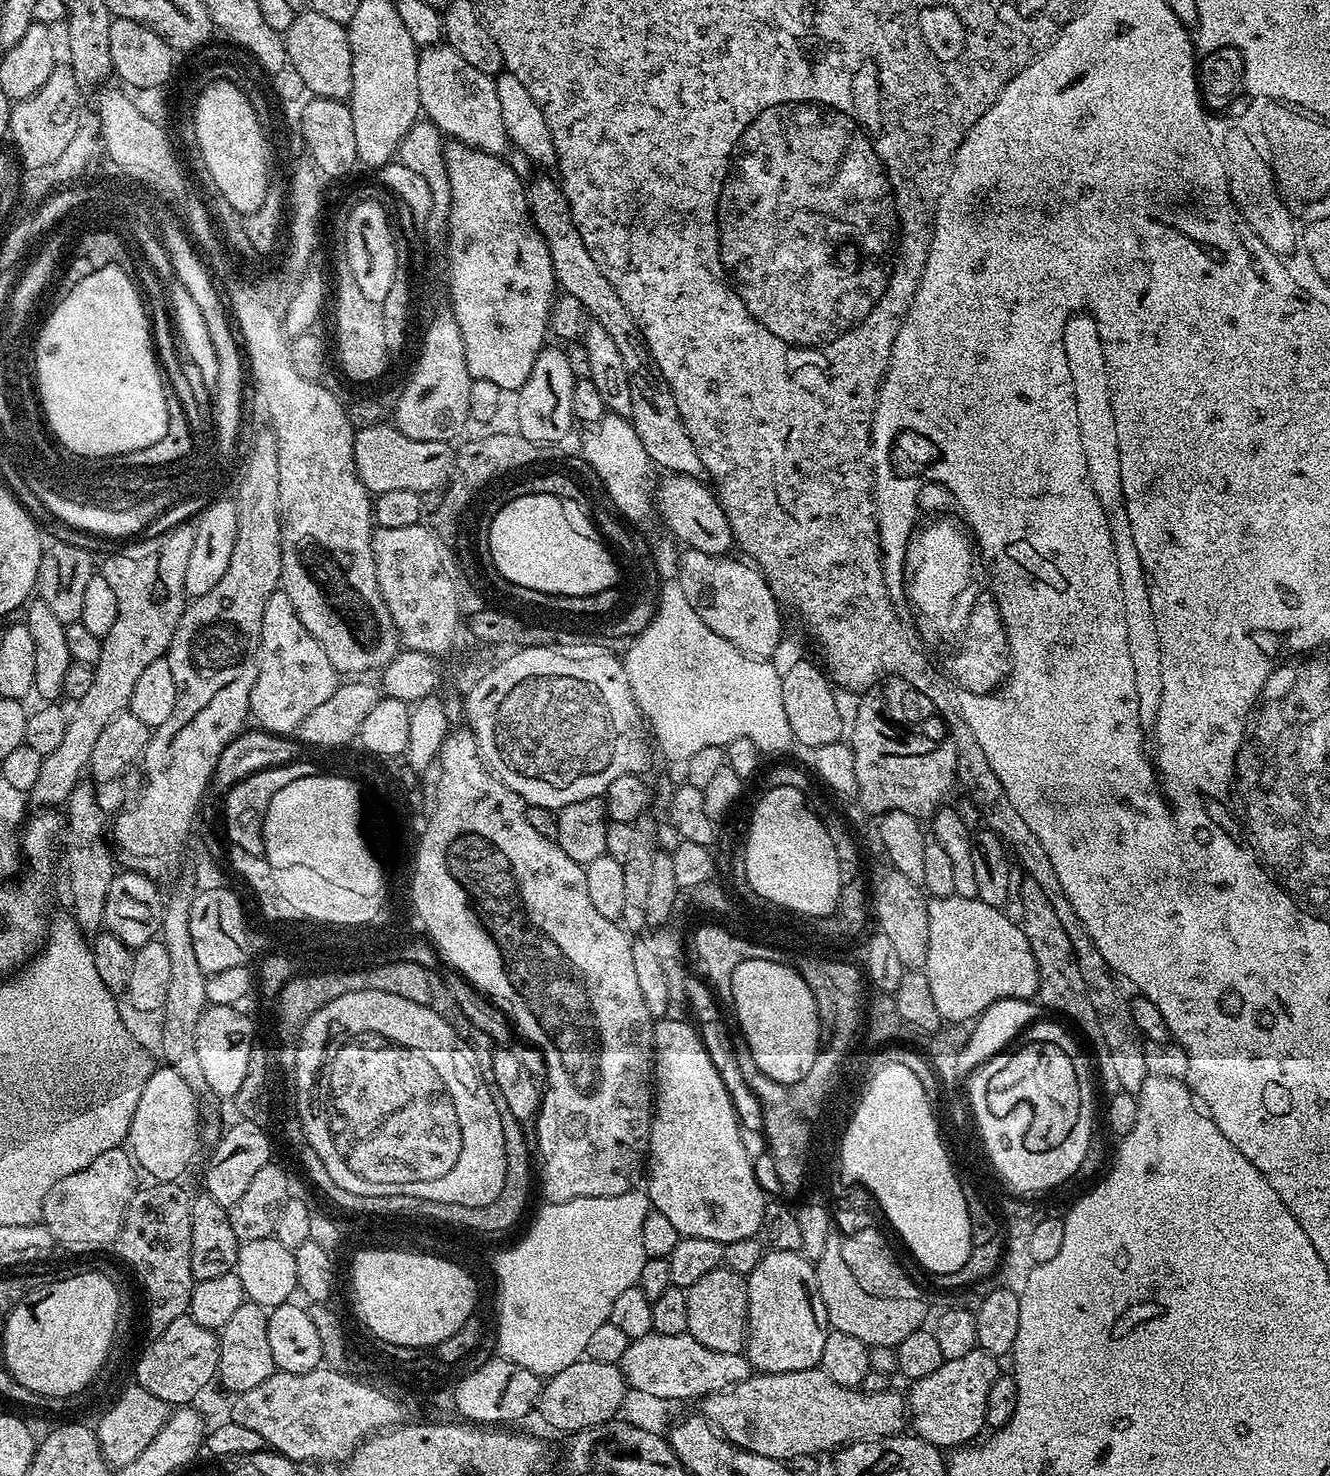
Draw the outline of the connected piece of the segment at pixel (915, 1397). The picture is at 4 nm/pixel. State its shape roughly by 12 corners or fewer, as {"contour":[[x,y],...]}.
{"contour":[[997,1357],[945,1360],[906,1392],[911,1431],[941,1450],[986,1428]]}

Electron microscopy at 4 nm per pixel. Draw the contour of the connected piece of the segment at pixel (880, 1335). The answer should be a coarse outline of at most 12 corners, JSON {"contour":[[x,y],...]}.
{"contour":[[839,1235],[815,1260],[828,1323],[895,1348],[925,1327],[921,1298],[878,1298],[850,1274]]}

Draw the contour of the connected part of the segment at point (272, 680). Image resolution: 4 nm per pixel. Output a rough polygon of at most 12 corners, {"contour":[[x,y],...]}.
{"contour":[[287,594],[262,610],[248,703],[267,733],[295,733],[337,686]]}

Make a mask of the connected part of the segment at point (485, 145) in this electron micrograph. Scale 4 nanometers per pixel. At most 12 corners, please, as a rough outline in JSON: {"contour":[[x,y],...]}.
{"contour":[[449,44],[419,49],[423,115],[445,137],[509,151],[493,77]]}

